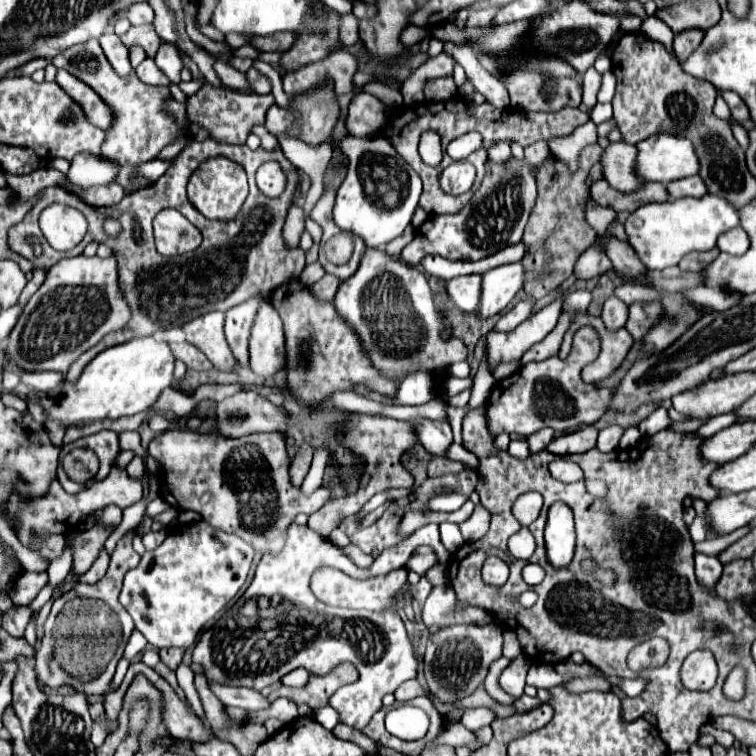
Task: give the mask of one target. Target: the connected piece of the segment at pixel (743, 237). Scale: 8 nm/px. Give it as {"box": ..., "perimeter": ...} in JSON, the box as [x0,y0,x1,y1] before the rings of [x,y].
{"box":[717,227,749,255],"perimeter":[[[733,227],[719,235],[717,247],[731,255],[743,255],[749,249],[749,237],[741,227]]]}

